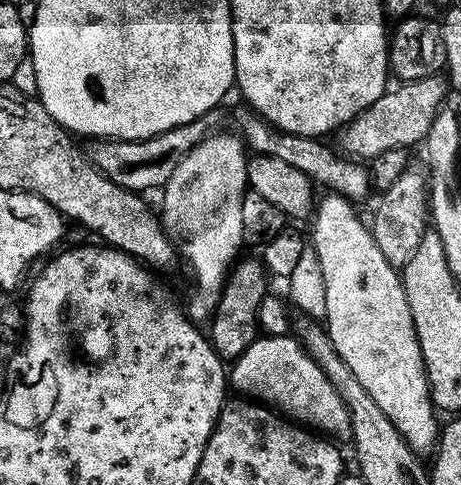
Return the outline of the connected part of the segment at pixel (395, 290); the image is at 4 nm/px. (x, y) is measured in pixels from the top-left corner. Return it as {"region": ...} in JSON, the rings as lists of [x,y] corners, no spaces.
{"region":[[[329,193],[325,198],[318,200],[315,205],[315,212],[312,214],[313,221],[313,241],[311,237],[311,248],[317,256],[317,266],[321,268],[321,284],[323,286],[323,296],[325,298],[324,320],[327,322],[327,332],[331,343],[335,347],[335,351],[339,351],[339,359],[343,359],[343,363],[347,363],[347,367],[351,367],[351,375],[355,375],[355,379],[359,379],[359,383],[363,383],[363,391],[367,391],[367,395],[371,395],[371,399],[375,399],[375,403],[379,403],[383,415],[387,415],[387,419],[391,419],[391,423],[395,423],[395,427],[399,431],[399,435],[410,445],[414,453],[424,455],[425,452],[432,450],[439,440],[439,421],[437,425],[438,414],[435,412],[433,397],[429,393],[429,380],[425,374],[425,360],[421,354],[419,347],[419,339],[415,331],[415,323],[411,319],[411,307],[407,303],[407,295],[405,289],[401,285],[400,272],[392,265],[387,263],[387,259],[383,255],[383,251],[379,251],[379,247],[375,243],[370,226],[361,222],[361,217],[356,213],[354,202],[349,201],[345,197],[340,197],[337,193]]]}

